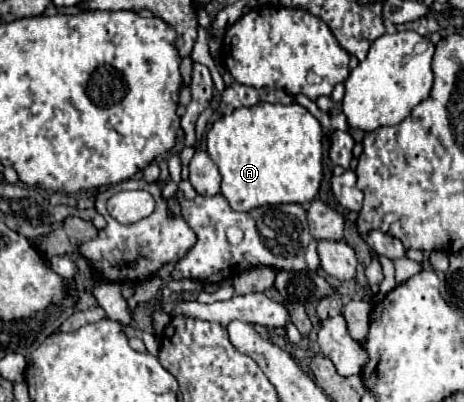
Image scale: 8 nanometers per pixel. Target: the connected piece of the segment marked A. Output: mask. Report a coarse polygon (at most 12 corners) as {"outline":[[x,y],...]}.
{"outline":[[302,105],[222,115],[206,151],[234,211],[310,203],[322,125]]}

